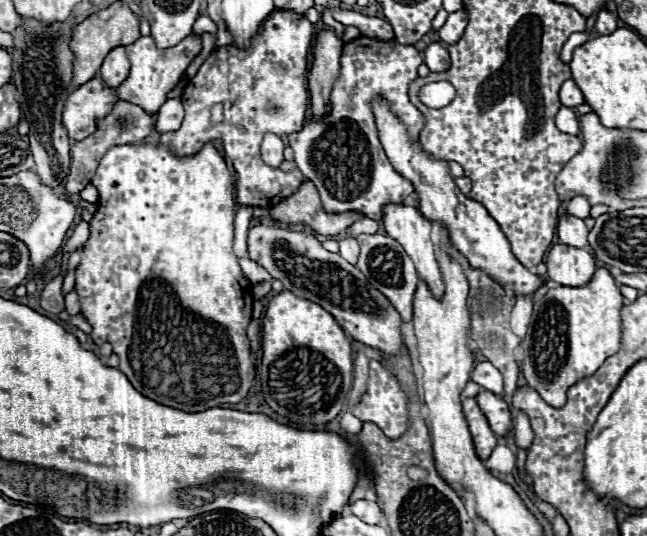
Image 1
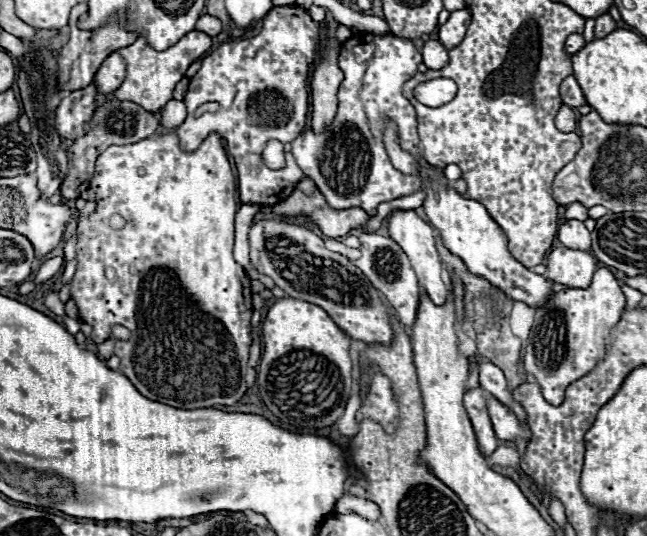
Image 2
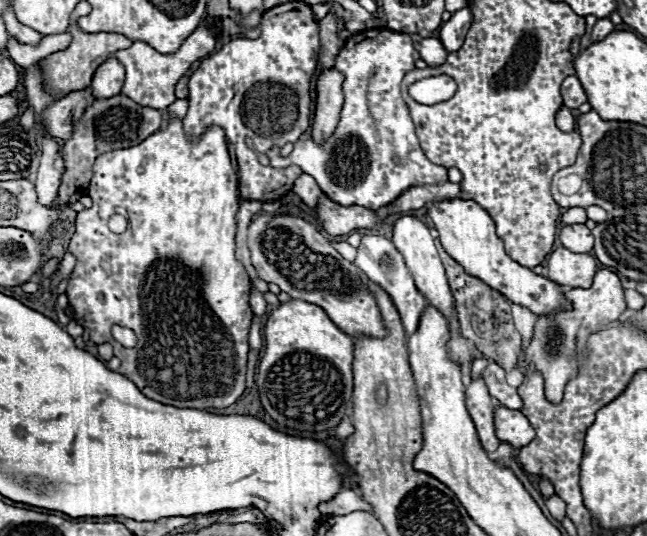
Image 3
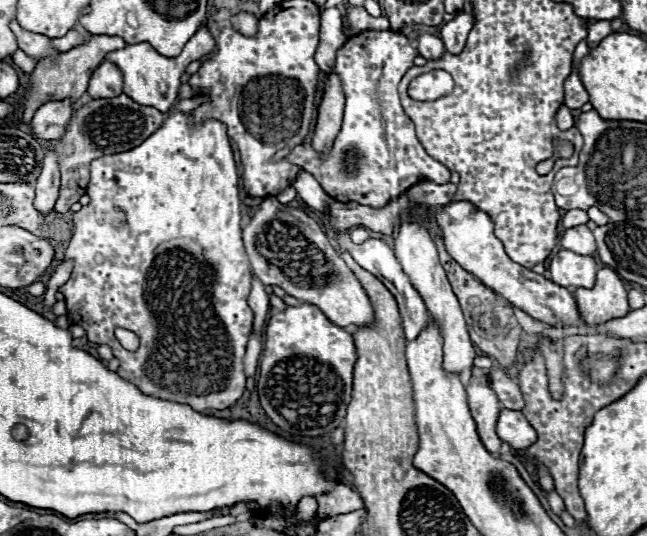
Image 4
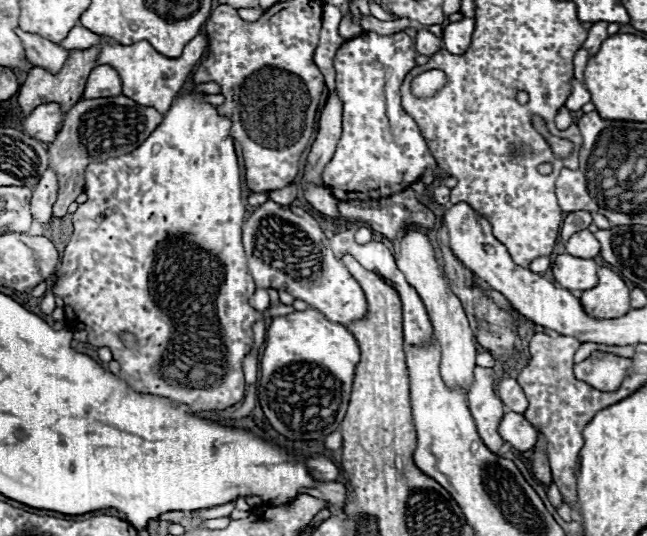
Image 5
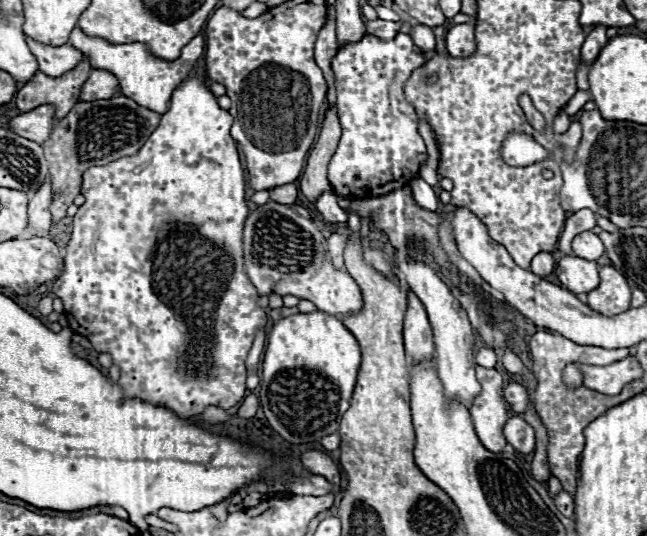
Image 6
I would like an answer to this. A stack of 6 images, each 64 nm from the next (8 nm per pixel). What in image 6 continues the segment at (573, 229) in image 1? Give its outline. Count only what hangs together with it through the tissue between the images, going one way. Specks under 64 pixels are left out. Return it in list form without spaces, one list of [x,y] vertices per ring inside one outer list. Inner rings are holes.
[[[580,232],[574,240],[572,240],[572,254],[578,258],[590,258],[590,260],[598,260],[604,254],[604,246],[600,242],[600,238],[594,232]]]

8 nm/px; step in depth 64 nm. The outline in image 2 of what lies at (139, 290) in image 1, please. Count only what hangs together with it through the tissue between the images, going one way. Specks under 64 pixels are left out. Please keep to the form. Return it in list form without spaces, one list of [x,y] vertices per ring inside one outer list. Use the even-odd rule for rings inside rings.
[[[176,132],[160,134],[154,138],[146,138],[136,144],[126,146],[110,146],[104,150],[96,160],[96,174],[90,180],[90,188],[96,192],[96,210],[88,218],[80,218],[78,222],[78,242],[76,242],[76,260],[78,268],[72,278],[72,298],[78,304],[80,318],[90,324],[92,340],[96,344],[102,344],[104,340],[112,338],[112,328],[116,324],[126,326],[130,330],[130,340],[114,340],[114,354],[120,356],[120,372],[130,378],[130,382],[136,386],[140,394],[154,402],[162,402],[180,410],[198,410],[198,408],[214,408],[214,406],[230,406],[236,404],[244,392],[246,386],[246,364],[248,364],[248,350],[250,350],[250,316],[252,316],[252,290],[250,290],[250,278],[246,276],[244,268],[234,260],[232,246],[234,246],[234,214],[238,210],[236,202],[236,178],[230,170],[226,152],[222,148],[220,136],[210,134],[202,146],[194,152],[182,152]],[[114,214],[120,214],[126,224],[124,228],[116,230],[110,226],[110,218]]]

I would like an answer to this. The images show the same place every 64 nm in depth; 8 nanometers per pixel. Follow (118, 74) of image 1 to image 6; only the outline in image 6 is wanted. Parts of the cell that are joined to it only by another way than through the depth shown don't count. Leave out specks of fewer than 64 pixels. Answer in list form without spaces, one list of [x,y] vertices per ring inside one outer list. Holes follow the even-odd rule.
[[[92,70],[90,78],[82,86],[80,100],[82,102],[92,102],[92,100],[106,100],[112,98],[120,92],[118,78],[110,74],[108,70]]]

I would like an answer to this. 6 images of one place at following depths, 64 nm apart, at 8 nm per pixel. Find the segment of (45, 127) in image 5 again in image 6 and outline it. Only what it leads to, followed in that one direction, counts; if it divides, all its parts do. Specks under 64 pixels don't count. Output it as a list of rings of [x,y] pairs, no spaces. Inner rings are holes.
[[[44,104],[44,106],[38,106],[30,112],[24,112],[16,118],[12,118],[10,130],[28,138],[28,140],[32,140],[32,142],[42,144],[50,136],[50,130],[54,128],[54,124],[56,124],[54,106]]]

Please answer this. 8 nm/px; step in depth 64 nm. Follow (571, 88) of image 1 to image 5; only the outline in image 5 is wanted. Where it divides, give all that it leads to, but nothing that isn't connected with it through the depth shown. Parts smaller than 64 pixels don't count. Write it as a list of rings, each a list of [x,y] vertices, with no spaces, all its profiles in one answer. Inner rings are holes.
[[[572,78],[570,86],[572,86],[572,92],[570,92],[570,96],[568,96],[568,100],[566,100],[564,106],[566,106],[568,110],[580,110],[586,102],[590,102],[590,94],[588,94],[588,90],[584,88],[584,84],[580,84],[576,78]]]

